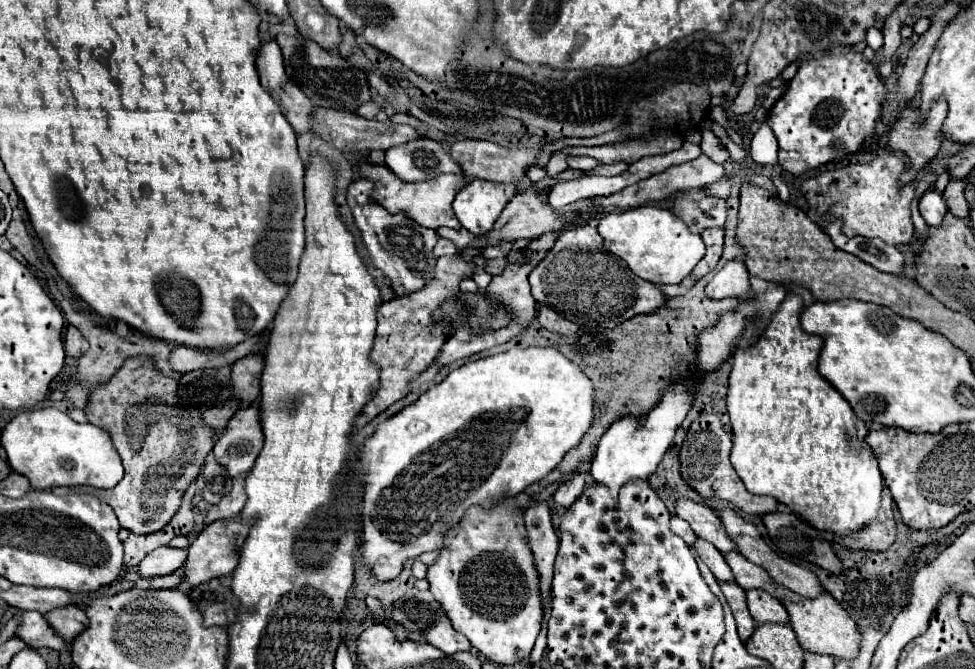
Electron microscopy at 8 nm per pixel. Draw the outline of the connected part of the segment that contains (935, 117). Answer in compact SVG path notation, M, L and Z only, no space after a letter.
M939 97L937 101L933 101L933 107L929 109L927 115L923 115L919 111L919 107L905 107L901 111L899 119L893 123L893 127L889 131L889 143L887 145L889 145L891 151L901 151L907 157L905 173L899 177L901 185L915 181L917 175L923 171L923 167L927 167L931 163L931 159L937 155L941 141L945 139L945 135L941 131L945 117L947 117L947 101L943 97Z

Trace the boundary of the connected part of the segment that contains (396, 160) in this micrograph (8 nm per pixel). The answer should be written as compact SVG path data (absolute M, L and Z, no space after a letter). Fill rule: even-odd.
M433 139L411 141L387 149L385 165L403 181L425 181L443 173L461 173L443 145Z

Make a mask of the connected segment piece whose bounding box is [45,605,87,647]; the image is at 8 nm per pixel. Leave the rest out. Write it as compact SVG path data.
M67 605L63 609L53 609L45 615L45 619L49 621L49 625L61 633L61 637L65 639L65 645L69 647L73 637L79 635L85 625L87 625L87 615L83 609L75 607L75 605Z

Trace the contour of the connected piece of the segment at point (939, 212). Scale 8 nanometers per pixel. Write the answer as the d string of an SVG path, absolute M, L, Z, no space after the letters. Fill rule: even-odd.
M927 191L919 201L919 213L927 221L927 225L941 225L943 215L947 213L945 203L937 191Z

